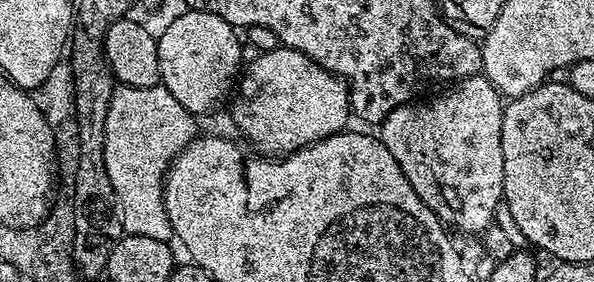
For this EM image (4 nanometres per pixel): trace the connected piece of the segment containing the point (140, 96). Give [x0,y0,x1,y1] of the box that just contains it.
[106,86,198,241]

